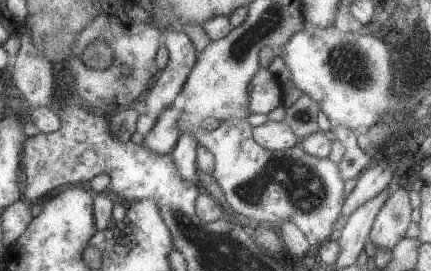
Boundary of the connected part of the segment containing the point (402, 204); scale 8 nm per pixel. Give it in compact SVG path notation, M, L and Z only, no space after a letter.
M392 187L372 222L369 241L377 248L391 250L398 240L405 238L406 230L412 223L412 209L408 191L401 187Z

